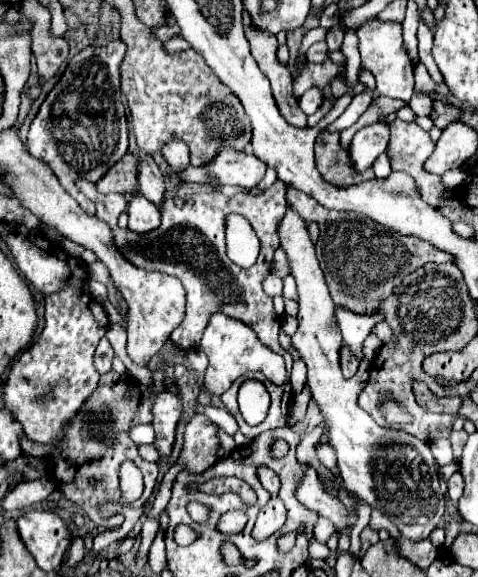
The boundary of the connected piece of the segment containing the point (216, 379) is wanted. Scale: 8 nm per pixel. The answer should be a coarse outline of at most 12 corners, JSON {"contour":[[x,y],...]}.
{"contour":[[214,314],[200,350],[204,388],[224,394],[236,378],[286,378],[284,358],[240,320]]}

